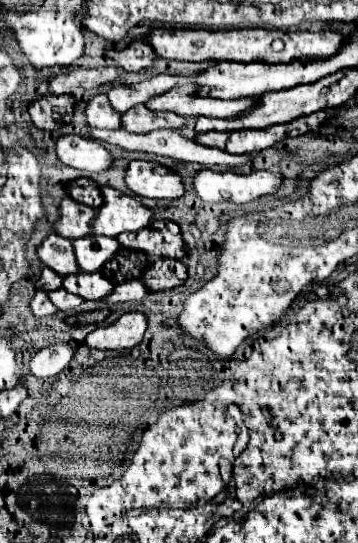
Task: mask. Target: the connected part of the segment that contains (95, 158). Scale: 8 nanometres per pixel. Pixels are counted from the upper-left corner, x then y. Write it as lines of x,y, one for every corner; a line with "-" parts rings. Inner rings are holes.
66,134
56,138
56,154
58,160
66,166
88,170
88,172
100,172
110,168
112,156
100,146
98,142
76,136
76,134

